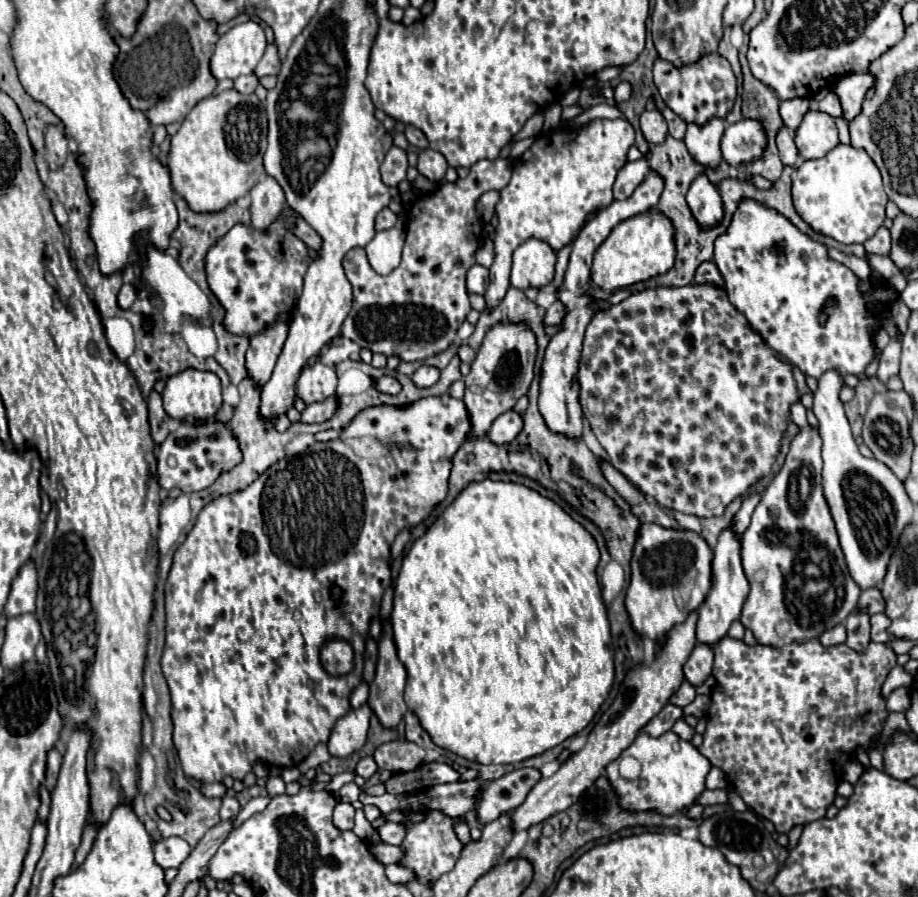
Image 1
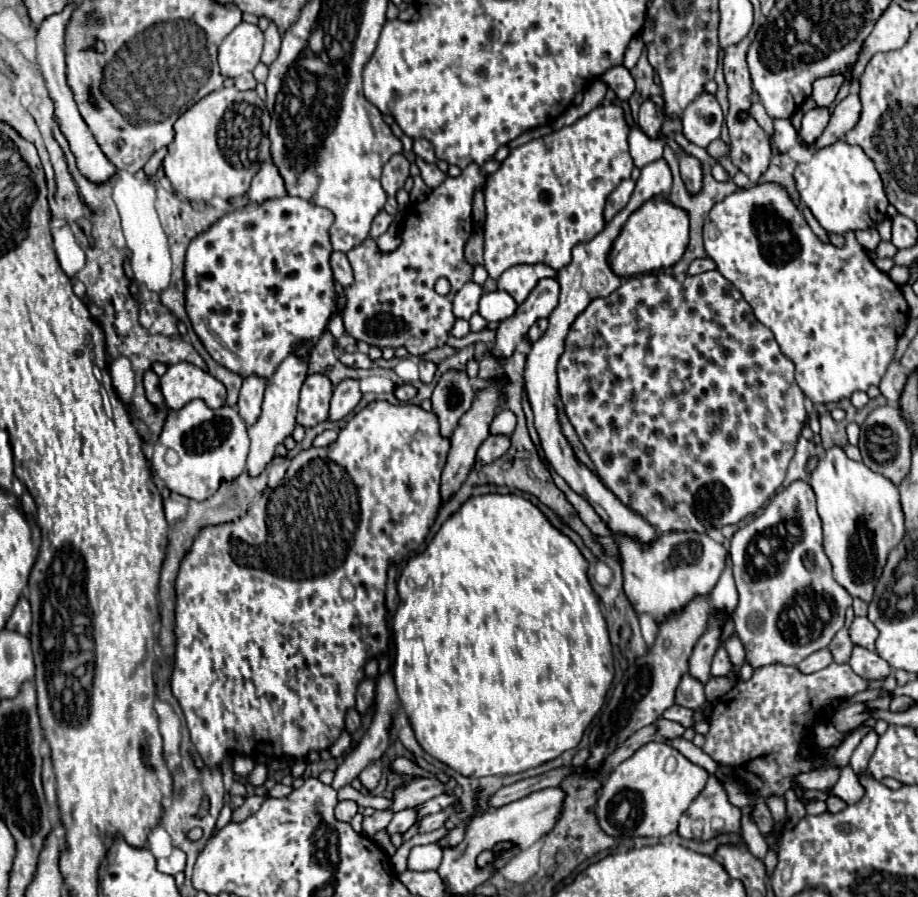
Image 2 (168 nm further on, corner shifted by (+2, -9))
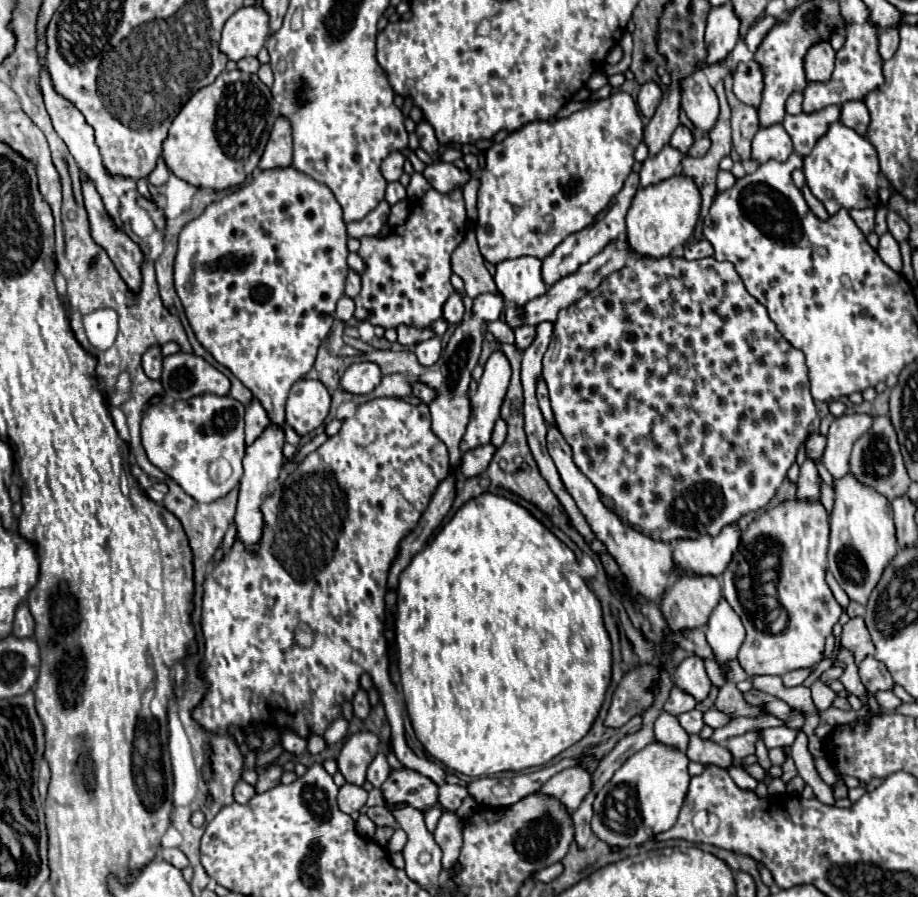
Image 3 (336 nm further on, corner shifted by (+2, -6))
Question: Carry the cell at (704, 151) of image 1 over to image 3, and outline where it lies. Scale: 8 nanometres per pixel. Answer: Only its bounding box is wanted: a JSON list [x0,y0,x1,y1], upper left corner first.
[682,70,720,134]

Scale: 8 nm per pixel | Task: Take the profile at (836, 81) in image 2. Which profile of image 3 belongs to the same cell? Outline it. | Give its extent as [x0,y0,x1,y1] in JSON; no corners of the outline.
[804,42,834,82]

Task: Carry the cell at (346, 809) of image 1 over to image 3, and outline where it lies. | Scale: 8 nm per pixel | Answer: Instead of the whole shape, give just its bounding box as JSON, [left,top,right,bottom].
[338,784,368,814]

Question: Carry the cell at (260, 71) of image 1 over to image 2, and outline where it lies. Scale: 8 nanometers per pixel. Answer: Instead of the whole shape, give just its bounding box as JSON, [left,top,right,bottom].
[262,21,282,65]

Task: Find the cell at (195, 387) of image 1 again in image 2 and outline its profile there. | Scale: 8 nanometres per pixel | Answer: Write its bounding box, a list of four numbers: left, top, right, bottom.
[160,363,226,409]

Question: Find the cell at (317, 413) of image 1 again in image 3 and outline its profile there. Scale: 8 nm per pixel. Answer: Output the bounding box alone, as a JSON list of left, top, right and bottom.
[340,362,382,394]

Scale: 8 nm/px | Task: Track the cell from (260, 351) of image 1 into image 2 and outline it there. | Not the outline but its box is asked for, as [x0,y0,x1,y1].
[238,375,266,427]

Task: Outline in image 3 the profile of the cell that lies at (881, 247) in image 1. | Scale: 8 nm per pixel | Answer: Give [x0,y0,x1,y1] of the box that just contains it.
[850,208,874,234]

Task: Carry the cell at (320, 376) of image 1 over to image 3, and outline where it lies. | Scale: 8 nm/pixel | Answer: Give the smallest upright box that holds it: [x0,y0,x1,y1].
[286,378,330,434]

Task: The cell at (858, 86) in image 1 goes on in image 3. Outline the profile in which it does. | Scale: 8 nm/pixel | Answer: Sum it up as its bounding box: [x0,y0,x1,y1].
[782,106,842,156]

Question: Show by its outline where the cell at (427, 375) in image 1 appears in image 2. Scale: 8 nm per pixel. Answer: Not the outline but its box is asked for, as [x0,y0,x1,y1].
[420,361,436,383]

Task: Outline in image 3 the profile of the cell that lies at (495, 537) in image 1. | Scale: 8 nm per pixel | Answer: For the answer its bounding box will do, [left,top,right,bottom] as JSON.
[396,492,610,778]

